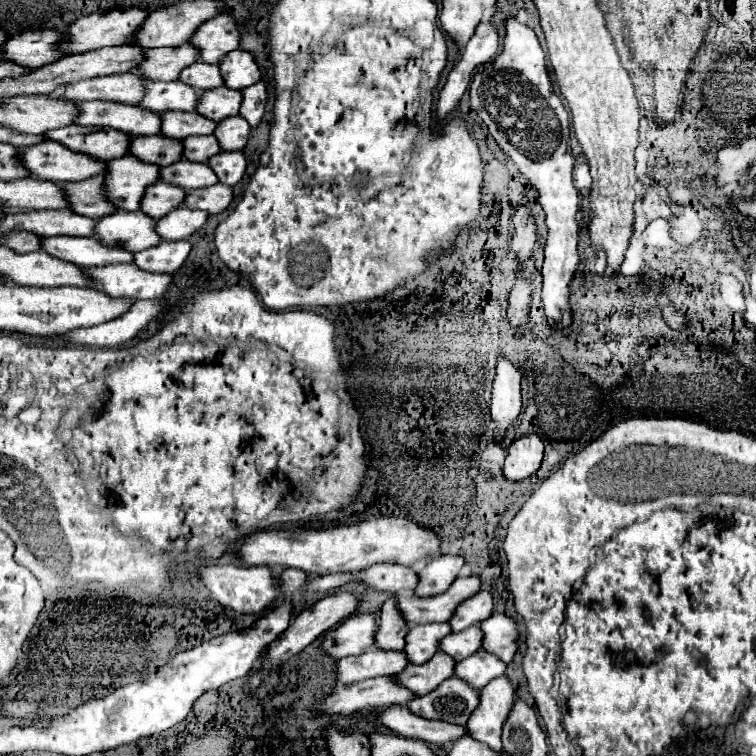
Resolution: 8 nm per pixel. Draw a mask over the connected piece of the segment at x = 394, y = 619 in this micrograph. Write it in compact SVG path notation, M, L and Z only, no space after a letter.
M388 598L382 606L380 632L376 634L376 646L384 650L402 650L404 632L408 632L408 626L404 624L404 618L400 618L400 610L396 608L396 598Z

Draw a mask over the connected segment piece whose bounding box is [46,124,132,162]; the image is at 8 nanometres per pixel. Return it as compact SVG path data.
M80 124L46 132L46 136L74 152L84 152L106 162L126 156L128 140L132 140L132 136L124 136L124 132L112 132L112 128L80 128Z

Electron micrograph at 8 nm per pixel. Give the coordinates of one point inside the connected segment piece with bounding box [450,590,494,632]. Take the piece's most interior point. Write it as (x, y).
(476, 609)

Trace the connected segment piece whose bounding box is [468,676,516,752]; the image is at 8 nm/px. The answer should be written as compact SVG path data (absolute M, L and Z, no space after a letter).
M500 676L480 690L480 706L468 720L470 734L488 744L492 750L502 750L502 726L516 702L516 692L510 678Z

